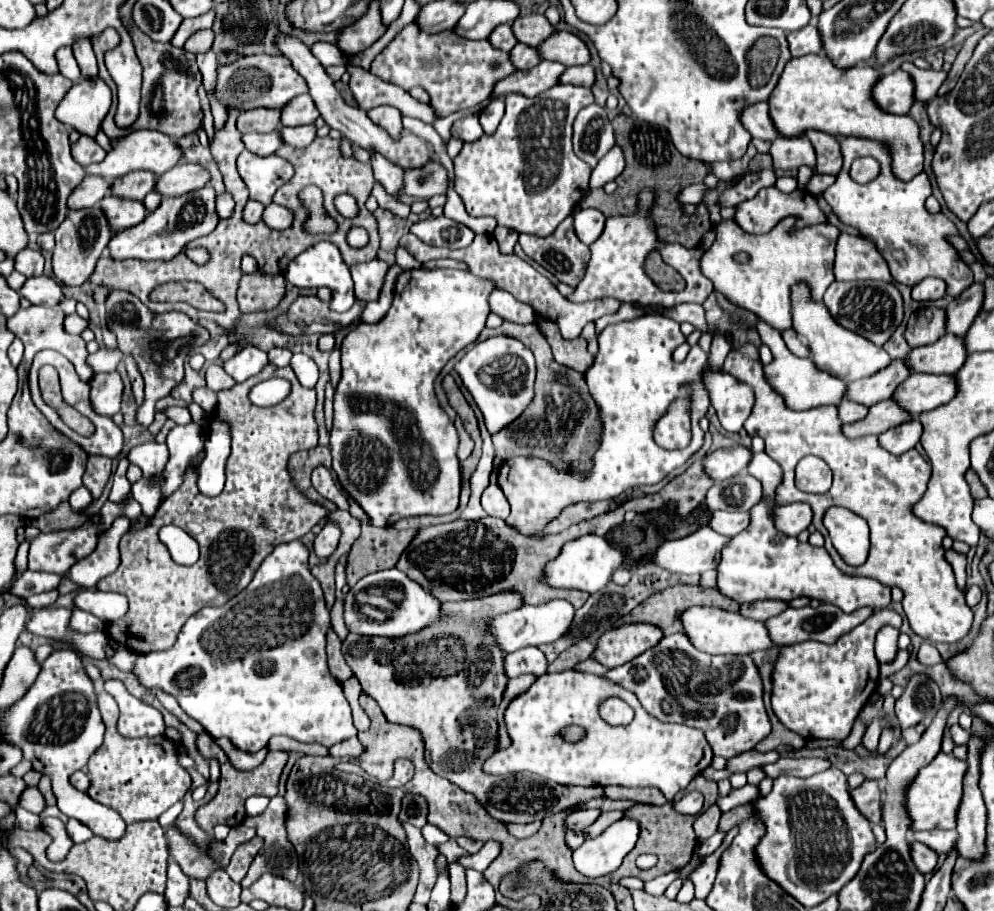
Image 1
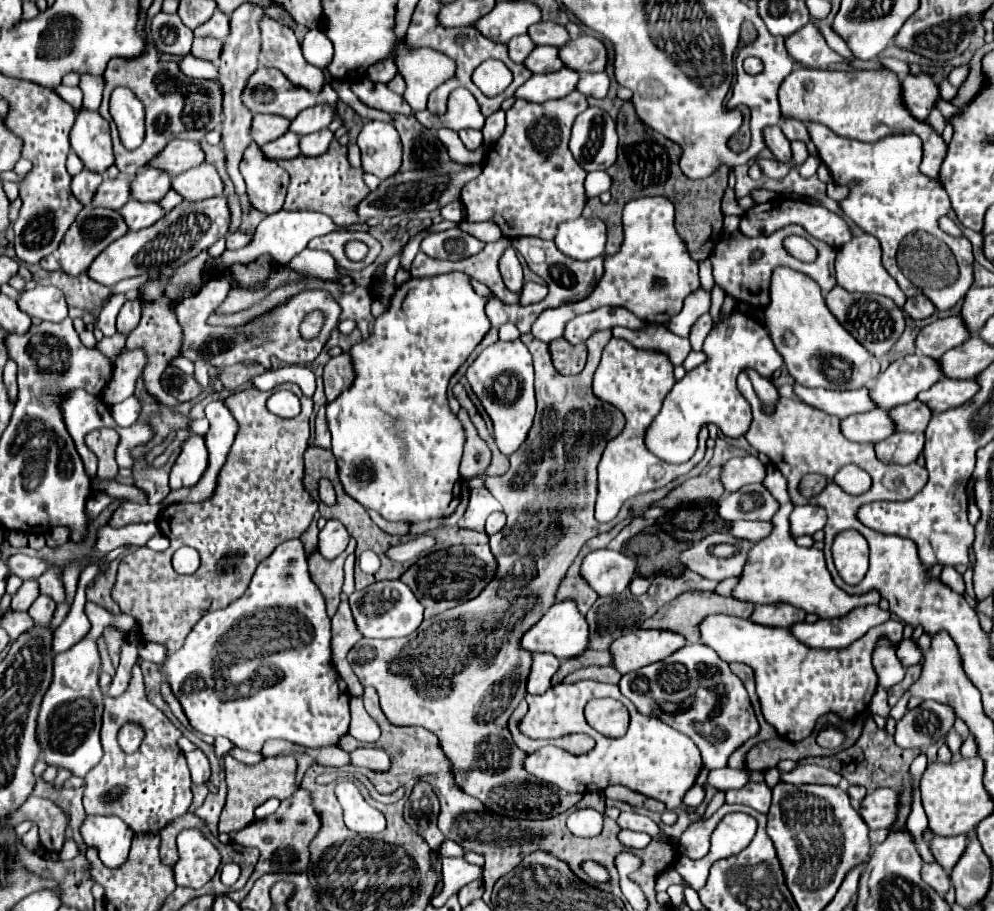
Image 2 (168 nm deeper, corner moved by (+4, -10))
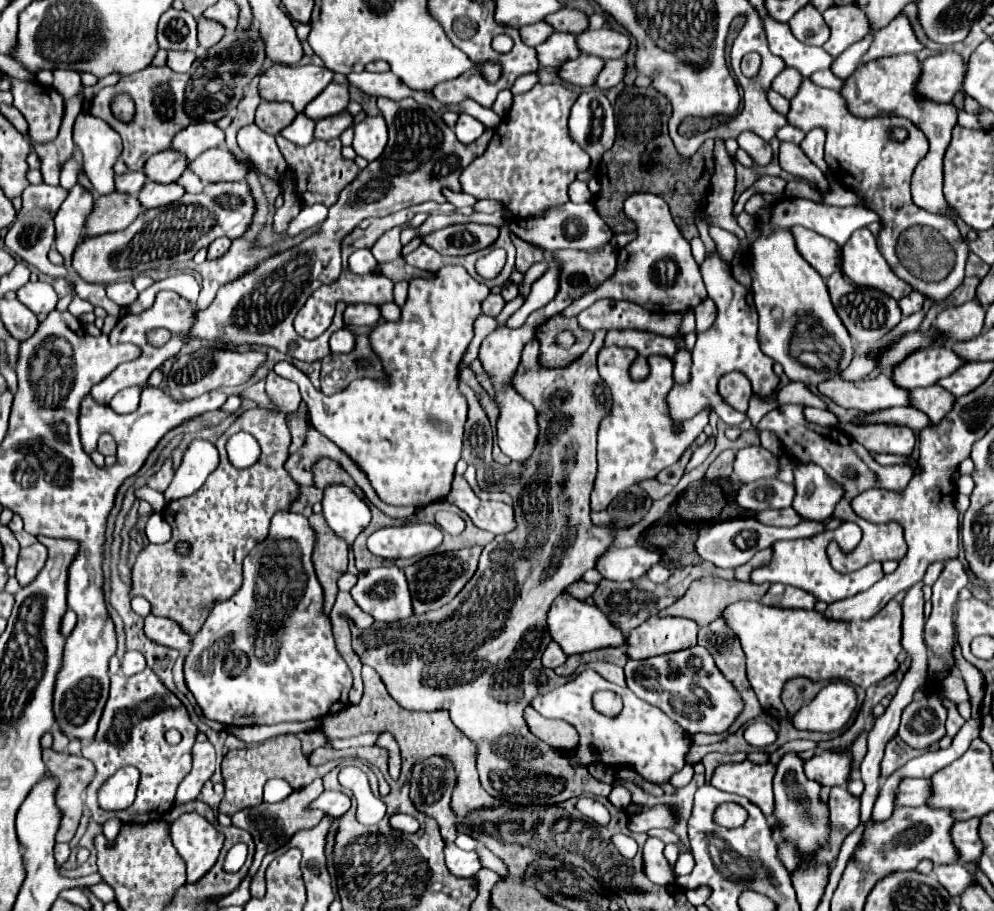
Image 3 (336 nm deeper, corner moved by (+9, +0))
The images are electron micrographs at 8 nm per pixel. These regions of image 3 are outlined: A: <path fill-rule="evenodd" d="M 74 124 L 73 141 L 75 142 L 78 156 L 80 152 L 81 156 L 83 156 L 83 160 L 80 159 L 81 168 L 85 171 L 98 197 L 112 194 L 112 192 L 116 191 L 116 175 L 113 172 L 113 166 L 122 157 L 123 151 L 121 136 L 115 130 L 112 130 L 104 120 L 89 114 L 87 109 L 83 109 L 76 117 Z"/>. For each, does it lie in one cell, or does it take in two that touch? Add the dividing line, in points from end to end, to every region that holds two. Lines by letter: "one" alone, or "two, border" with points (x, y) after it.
A: one

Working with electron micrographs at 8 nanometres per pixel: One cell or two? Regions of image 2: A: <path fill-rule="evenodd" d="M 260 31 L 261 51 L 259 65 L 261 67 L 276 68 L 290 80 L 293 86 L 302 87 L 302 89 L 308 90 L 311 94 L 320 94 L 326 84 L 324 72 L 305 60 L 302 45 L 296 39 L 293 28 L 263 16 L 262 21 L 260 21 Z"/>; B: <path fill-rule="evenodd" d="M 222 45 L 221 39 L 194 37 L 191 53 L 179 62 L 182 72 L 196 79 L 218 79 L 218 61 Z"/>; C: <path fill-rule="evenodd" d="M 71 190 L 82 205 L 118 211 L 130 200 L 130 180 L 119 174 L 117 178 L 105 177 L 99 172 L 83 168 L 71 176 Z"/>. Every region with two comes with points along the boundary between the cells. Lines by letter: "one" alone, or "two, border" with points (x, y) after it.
A: one
B: two, border (189, 54), (203, 59), (217, 64)
C: two, border (104, 176), (94, 190), (90, 199), (90, 205)

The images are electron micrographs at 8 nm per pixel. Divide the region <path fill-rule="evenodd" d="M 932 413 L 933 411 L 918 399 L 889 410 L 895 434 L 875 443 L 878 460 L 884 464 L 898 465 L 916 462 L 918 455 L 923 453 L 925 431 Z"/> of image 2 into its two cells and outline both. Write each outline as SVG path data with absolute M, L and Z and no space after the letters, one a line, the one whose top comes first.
M915 399L907 404L895 406L888 414L895 432L925 433L933 411Z
M895 432L889 438L875 443L875 451L878 460L884 464L905 465L916 462L920 453L923 453L925 433Z

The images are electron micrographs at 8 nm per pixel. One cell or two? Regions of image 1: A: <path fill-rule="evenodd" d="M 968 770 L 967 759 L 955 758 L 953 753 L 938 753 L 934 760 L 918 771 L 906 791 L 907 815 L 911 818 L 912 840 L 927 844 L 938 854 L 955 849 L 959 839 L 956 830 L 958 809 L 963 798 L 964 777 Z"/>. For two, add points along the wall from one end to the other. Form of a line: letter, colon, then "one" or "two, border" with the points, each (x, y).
A: two, border (955, 829), (934, 828), (912, 832)

